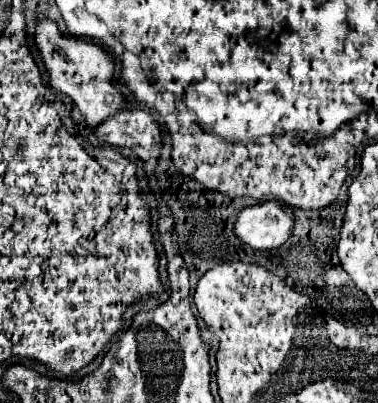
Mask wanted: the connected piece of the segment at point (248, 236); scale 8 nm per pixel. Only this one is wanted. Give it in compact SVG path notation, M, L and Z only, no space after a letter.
M265 201L239 211L233 233L253 249L269 251L283 245L291 235L293 219L277 201Z

